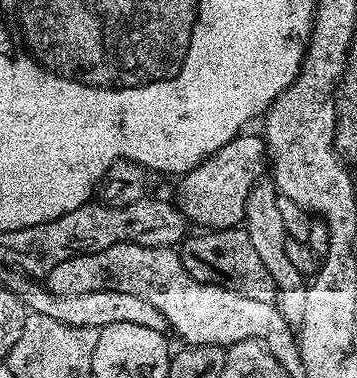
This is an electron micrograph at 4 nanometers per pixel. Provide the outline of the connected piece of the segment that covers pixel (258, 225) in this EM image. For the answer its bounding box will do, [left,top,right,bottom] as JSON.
[244,176,308,328]

